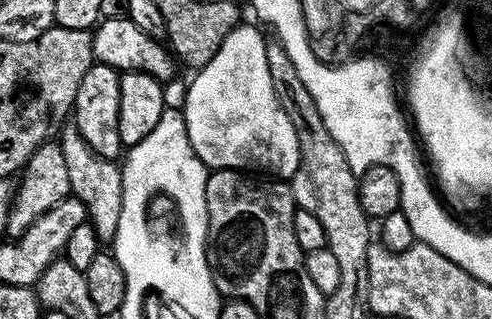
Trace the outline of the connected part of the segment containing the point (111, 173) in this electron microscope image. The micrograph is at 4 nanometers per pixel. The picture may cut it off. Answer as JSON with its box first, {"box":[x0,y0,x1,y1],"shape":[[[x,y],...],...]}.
{"box":[58,127,122,242],"shape":[[[68,127],[68,130],[58,137],[58,144],[70,173],[71,196],[76,197],[84,205],[87,224],[94,227],[101,242],[111,242],[116,236],[118,219],[122,215],[121,166],[116,161],[108,161],[96,154],[74,127]]]}

